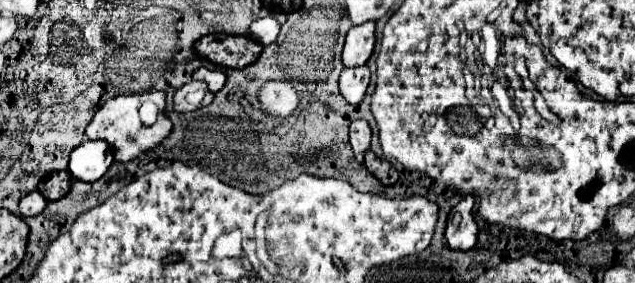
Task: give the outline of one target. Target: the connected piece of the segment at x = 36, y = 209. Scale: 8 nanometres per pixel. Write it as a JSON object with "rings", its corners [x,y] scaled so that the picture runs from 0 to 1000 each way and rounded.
{"rings":[[[50,675],[31,710],[31,753],[38,767],[63,760],[72,739],[72,724],[76,724],[76,703],[69,703],[69,689],[63,675]]]}

